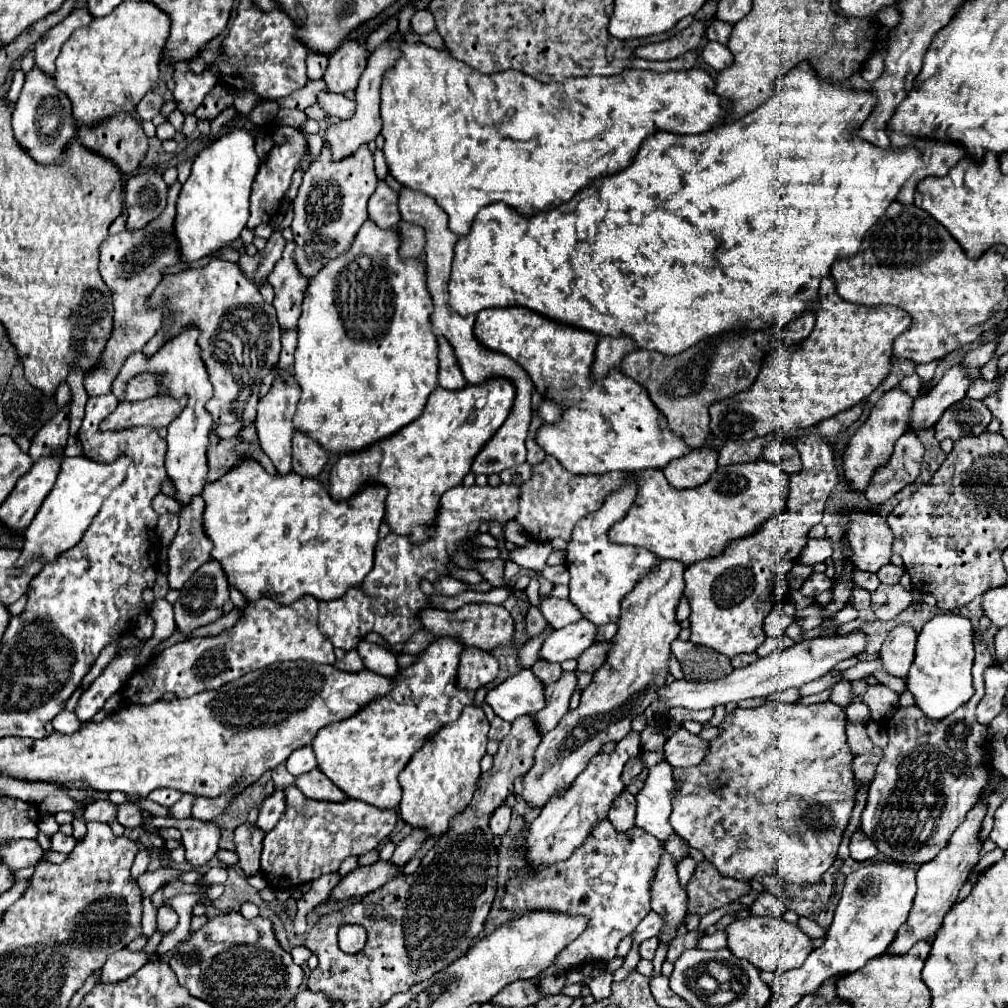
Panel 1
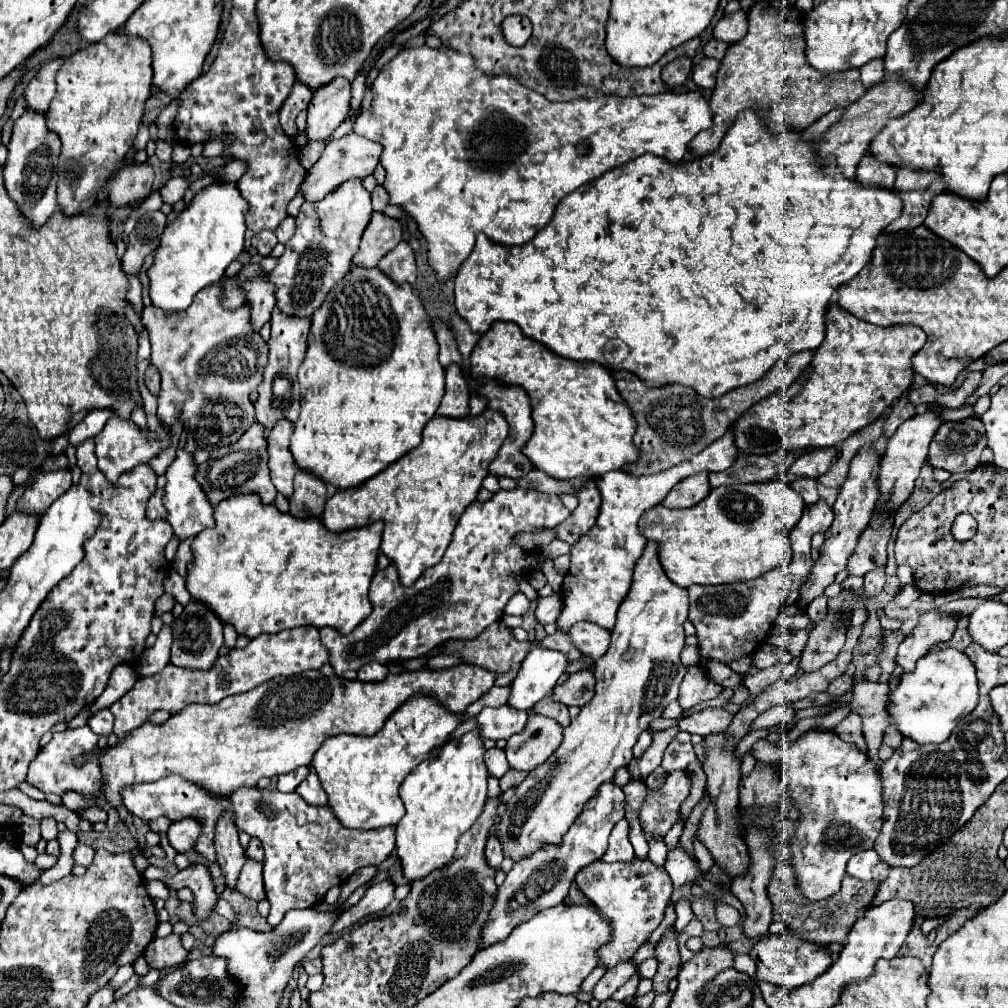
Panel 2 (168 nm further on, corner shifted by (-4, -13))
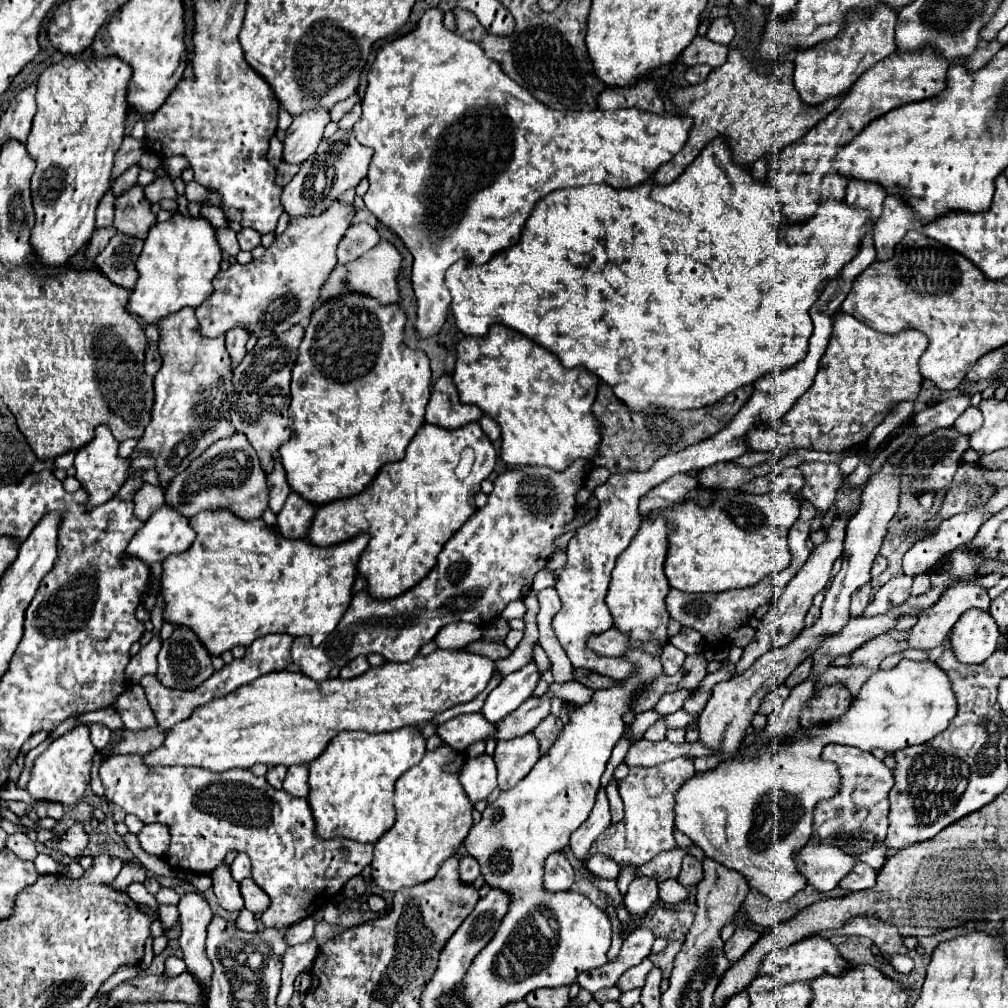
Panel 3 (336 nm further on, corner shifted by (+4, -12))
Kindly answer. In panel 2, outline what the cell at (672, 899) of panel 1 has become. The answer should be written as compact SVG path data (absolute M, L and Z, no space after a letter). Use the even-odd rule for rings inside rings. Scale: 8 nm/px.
M670 927L664 937L660 939L656 947L656 959L658 959L658 971L654 975L654 993L666 993L668 983L678 975L680 969L680 953L678 953L678 933Z

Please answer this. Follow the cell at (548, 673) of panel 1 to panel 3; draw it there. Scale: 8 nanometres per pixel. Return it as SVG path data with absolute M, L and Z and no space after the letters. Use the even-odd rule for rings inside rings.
M548 714L548 716L536 726L534 736L536 736L538 742L540 742L540 754L542 754L542 756L550 750L552 742L556 740L556 736L560 734L562 728L564 728L564 722L562 722L558 716L554 716L554 714Z

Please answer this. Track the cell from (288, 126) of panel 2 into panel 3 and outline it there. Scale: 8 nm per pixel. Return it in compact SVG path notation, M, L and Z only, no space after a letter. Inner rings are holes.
M274 136L274 138L272 138L272 142L270 142L268 160L270 160L274 166L278 166L278 164L280 164L280 160L282 160L282 142L280 142L276 136Z

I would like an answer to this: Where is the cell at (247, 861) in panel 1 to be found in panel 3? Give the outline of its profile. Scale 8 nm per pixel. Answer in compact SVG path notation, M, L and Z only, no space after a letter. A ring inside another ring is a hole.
M244 878L244 882L240 882L240 892L242 892L242 898L246 902L246 908L254 914L264 912L270 904L268 896L258 888L256 882L252 882L252 878Z

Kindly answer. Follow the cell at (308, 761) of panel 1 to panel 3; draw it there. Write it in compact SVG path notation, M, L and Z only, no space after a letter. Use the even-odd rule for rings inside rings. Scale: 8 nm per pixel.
M274 766L274 768L270 768L268 774L266 774L268 784L274 786L274 788L282 788L282 782L284 782L284 778L286 778L286 772L288 772L286 766Z

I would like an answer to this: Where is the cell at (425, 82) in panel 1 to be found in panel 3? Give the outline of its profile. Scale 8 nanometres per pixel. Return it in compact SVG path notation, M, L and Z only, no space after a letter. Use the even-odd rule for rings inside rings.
M430 8L422 18L420 24L414 32L396 38L392 42L388 42L376 56L372 68L368 70L368 88L364 92L362 98L362 120L358 120L352 128L354 136L364 144L364 146L372 146L374 148L374 156L372 156L372 164L368 170L368 180L370 180L370 190L364 194L364 204L366 208L384 224L388 226L392 232L396 232L402 242L406 244L406 248L410 250L410 254L414 256L414 266L412 266L412 286L418 298L418 320L416 320L416 328L420 332L420 336L434 336L440 332L446 314L448 314L448 306L450 306L450 292L444 286L444 274L446 270L458 262L460 258L472 258L472 264L480 266L484 262L488 262L496 252L510 248L512 244L516 244L520 240L524 222L530 218L534 204L544 198L546 194L550 194L552 190L558 188L568 188L568 186L584 186L584 184L600 184L606 183L610 186L636 186L644 180L650 180L652 174L666 164L674 154L680 152L680 148L684 146L686 138L688 138L688 130L692 128L692 118L688 116L680 116L680 114L652 114L640 108L622 108L622 110L552 110L548 106L544 106L542 102L536 102L536 98L532 98L532 94L528 94L528 90L524 90L522 86L518 86L514 80L510 80L498 66L498 62L490 60L484 56L482 48L476 42L464 40L454 32L448 32L442 26L442 10L440 8Z

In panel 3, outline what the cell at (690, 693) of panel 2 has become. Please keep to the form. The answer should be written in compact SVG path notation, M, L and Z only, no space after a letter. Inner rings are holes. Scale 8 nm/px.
M676 690L676 692L668 692L664 694L658 704L654 706L654 710L662 716L668 716L668 714L674 714L676 710L682 708L682 704L686 702L686 698L690 696L690 690Z

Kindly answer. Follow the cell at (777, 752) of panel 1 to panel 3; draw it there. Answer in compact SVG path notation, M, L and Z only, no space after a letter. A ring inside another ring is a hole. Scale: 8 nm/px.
M828 744L822 750L822 758L834 762L840 770L840 788L832 798L816 804L812 840L796 852L794 860L812 888L818 892L830 892L852 870L856 860L870 864L874 870L882 868L888 856L884 836L888 828L888 792L894 786L894 780L882 760L856 746ZM824 824L830 830L828 836L822 836L820 832Z

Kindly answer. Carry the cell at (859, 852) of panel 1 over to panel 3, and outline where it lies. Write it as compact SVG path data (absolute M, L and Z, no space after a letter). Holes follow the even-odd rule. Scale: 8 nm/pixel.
M856 862L856 866L852 868L852 874L840 880L840 888L846 888L850 892L866 890L866 888L872 888L874 884L876 884L876 870L872 870L866 862Z

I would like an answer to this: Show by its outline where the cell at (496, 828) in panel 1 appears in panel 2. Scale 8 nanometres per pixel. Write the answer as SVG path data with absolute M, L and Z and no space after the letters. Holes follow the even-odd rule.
M490 837L490 839L486 841L484 857L486 857L486 865L492 867L492 869L496 869L496 867L502 863L504 855L502 855L502 851L500 851L500 841L498 841L496 837Z

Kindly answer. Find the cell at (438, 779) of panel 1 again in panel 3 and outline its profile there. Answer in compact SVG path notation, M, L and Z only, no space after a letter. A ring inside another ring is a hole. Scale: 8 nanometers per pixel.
M440 744L436 750L428 750L418 766L412 766L396 780L396 822L394 826L380 836L374 846L374 860L372 860L372 876L376 884L386 892L396 892L400 888L412 888L436 876L438 866L464 842L472 828L472 804L470 798L464 794L460 786L460 772L448 772L446 768L460 758L458 750Z

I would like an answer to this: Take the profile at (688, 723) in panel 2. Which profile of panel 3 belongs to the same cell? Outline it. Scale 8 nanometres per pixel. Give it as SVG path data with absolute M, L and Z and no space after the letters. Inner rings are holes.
M728 668L718 670L718 672L714 672L714 674L708 674L708 676L704 678L704 682L700 684L700 688L694 690L694 692L690 694L690 698L684 702L684 710L686 710L688 714L694 714L694 716L700 714L700 712L704 710L710 694L712 694L712 686L718 684L718 682L722 682L722 680L728 680L730 676L732 676L732 672L730 672Z

